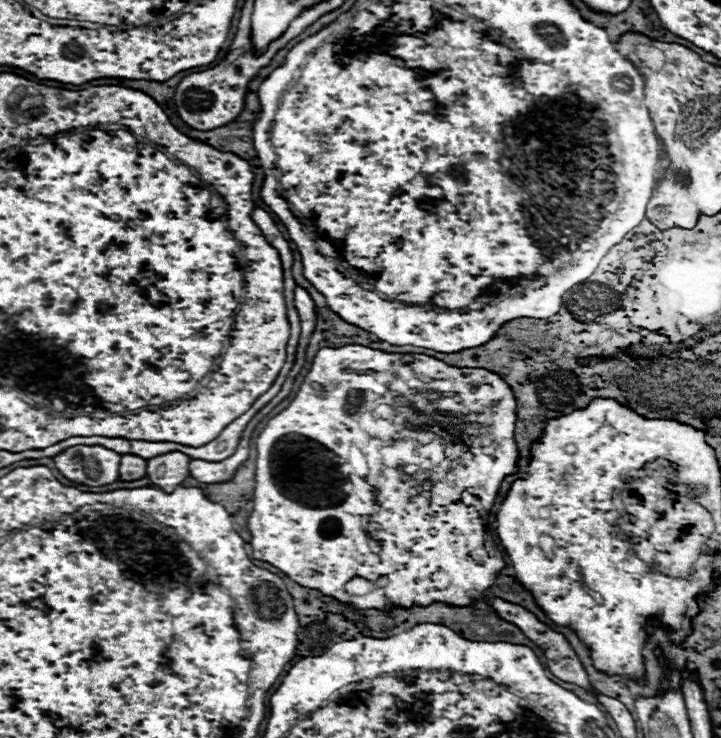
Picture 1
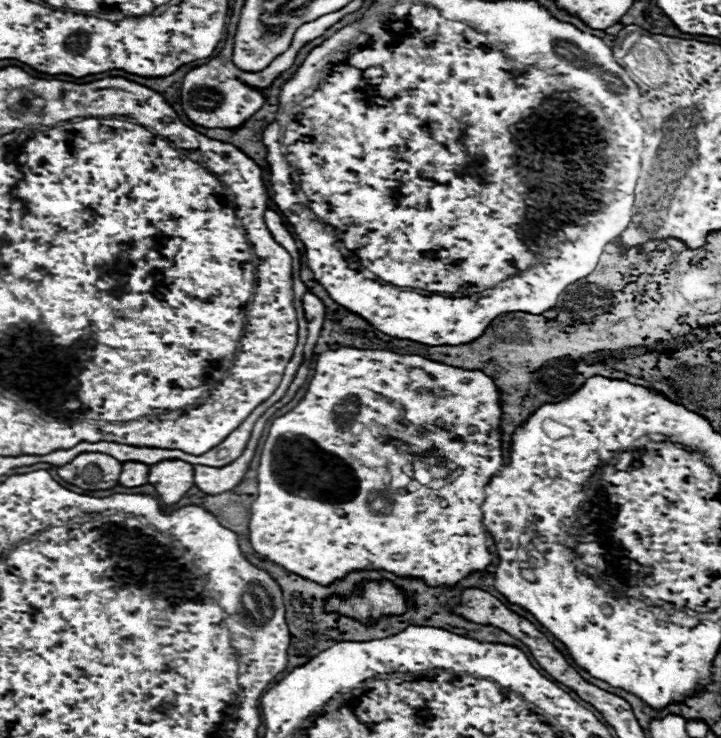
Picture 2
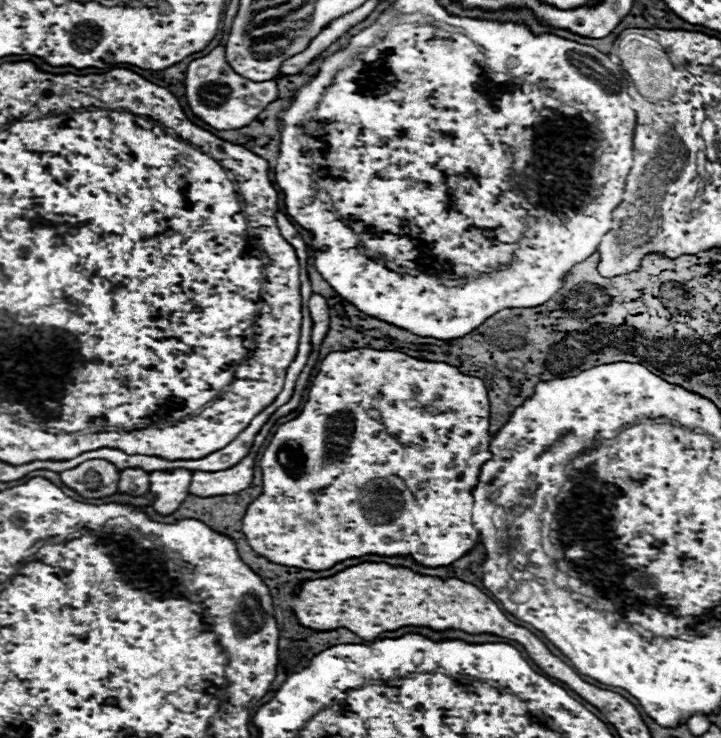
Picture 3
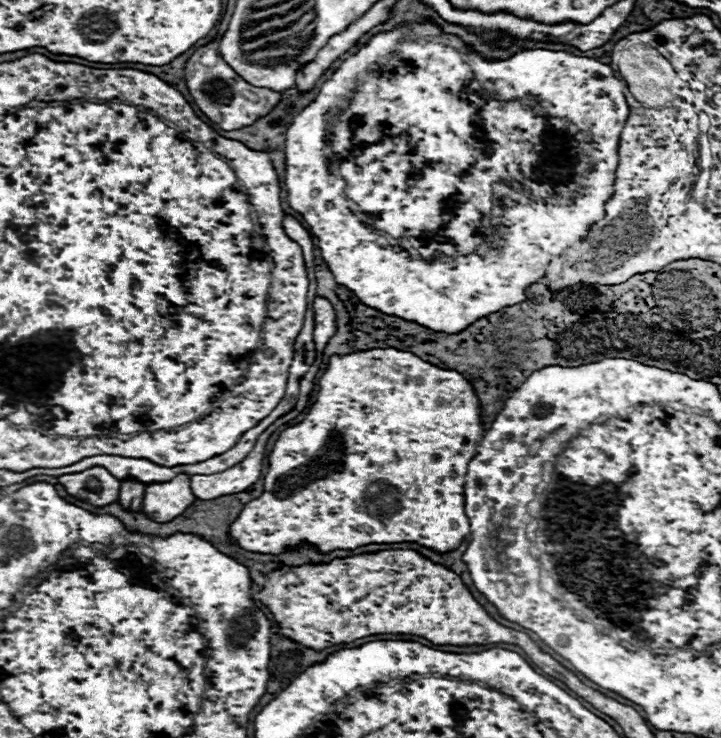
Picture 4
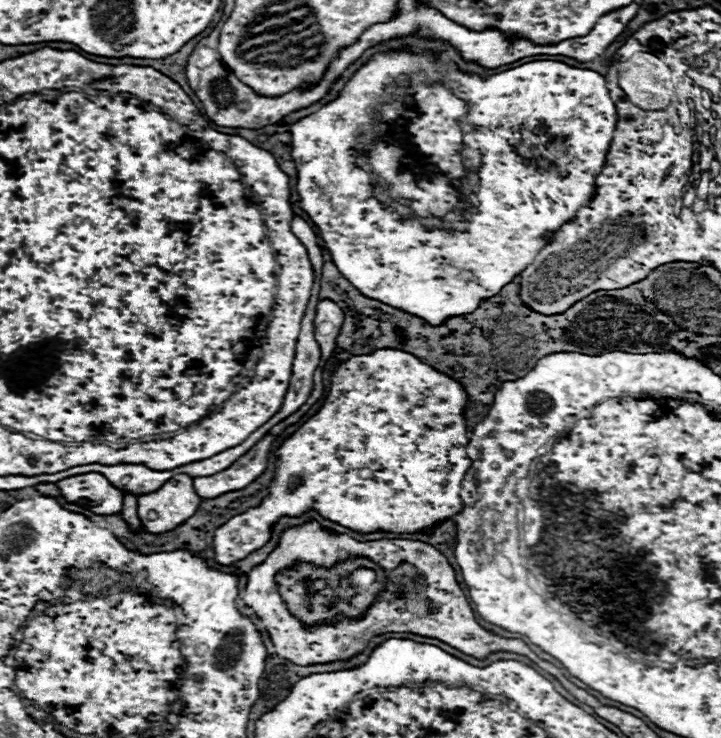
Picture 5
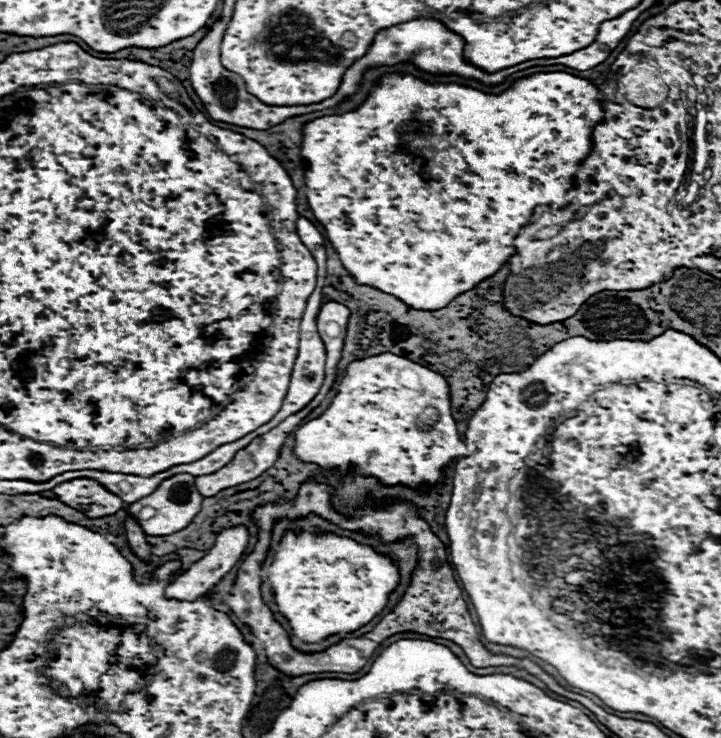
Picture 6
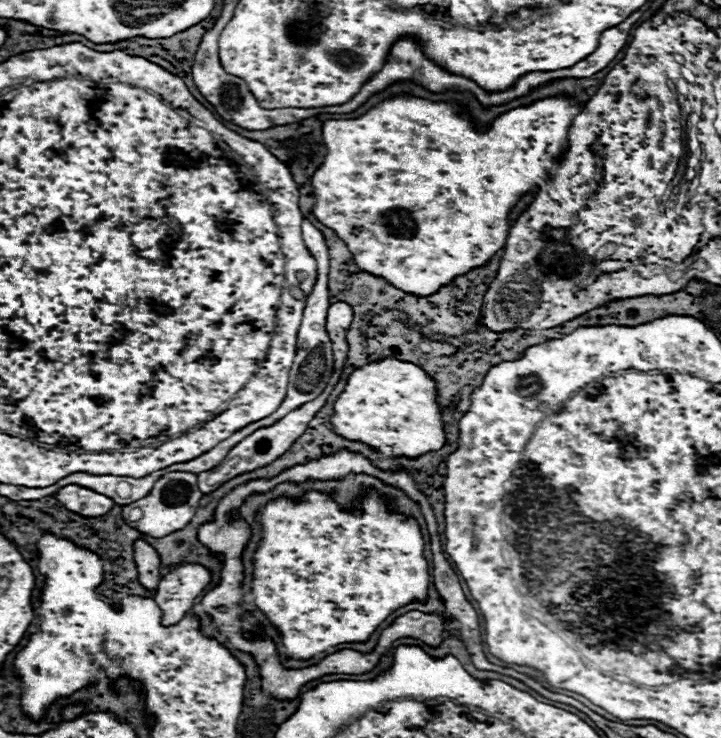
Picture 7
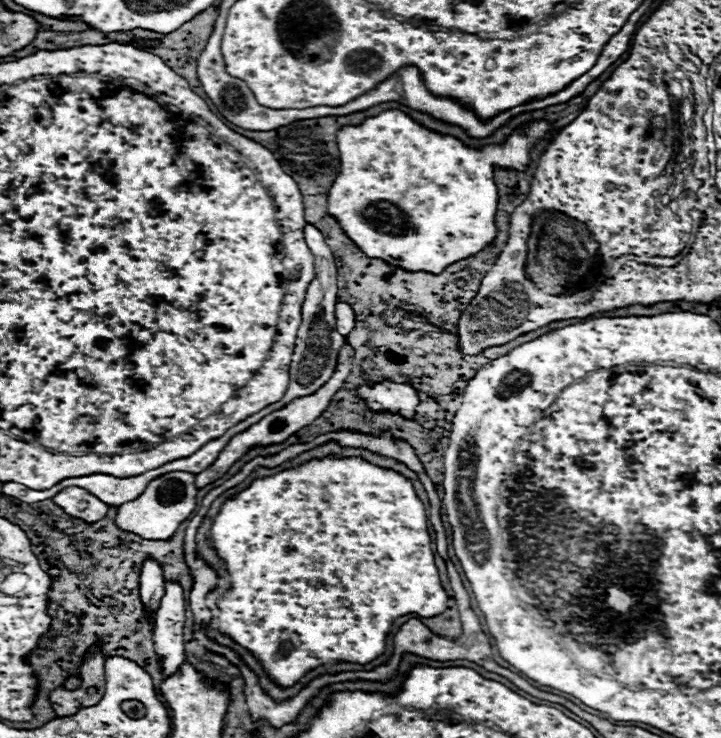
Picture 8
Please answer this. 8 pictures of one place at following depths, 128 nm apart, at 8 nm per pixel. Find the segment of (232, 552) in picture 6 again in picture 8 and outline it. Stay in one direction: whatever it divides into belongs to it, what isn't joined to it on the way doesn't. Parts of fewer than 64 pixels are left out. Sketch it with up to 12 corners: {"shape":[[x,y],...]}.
{"shape":[[166,584],[156,612],[154,650],[160,672],[176,674],[184,662],[186,598]]}

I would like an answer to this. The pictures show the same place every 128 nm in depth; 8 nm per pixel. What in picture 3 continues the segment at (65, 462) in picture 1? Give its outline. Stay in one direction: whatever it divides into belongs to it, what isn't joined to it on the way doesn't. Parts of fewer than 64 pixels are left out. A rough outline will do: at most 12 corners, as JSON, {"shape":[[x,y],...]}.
{"shape":[[106,460],[60,472],[84,498],[116,492],[120,472]]}

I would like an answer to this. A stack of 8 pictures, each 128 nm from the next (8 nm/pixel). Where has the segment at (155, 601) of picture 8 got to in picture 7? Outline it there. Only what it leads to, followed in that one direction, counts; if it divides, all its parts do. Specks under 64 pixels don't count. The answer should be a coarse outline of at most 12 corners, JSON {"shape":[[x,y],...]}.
{"shape":[[144,540],[134,544],[138,580],[156,592],[160,556]]}

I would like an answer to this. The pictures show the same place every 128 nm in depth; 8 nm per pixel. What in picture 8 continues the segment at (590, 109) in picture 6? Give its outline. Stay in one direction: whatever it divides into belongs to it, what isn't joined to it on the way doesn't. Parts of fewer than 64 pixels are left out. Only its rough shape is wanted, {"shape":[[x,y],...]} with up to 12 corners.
{"shape":[[400,110],[340,128],[328,212],[366,256],[440,274],[496,238],[492,166]]}

